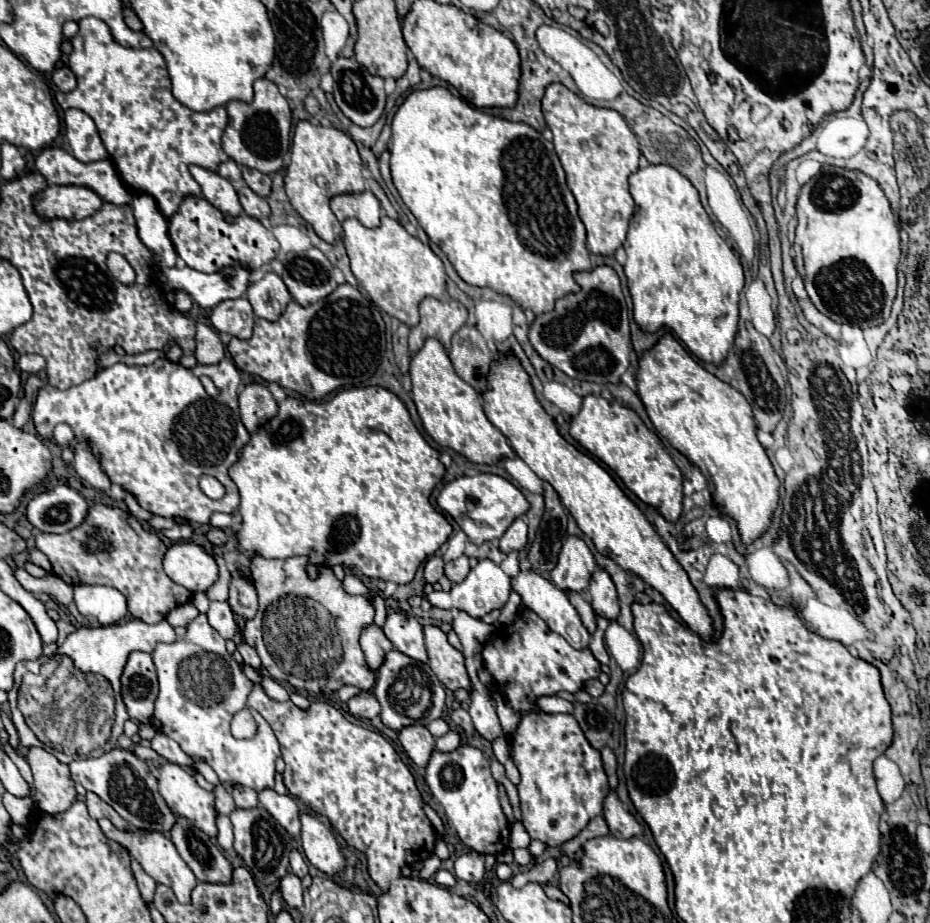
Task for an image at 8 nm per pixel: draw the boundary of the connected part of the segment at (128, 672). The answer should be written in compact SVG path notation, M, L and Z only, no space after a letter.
M132 652L122 674L122 698L130 718L150 722L154 702L158 698L158 678L152 656L146 652Z

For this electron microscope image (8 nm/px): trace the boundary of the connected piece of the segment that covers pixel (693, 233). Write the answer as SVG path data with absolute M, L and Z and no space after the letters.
M650 164L646 168L640 168L638 172L630 174L630 194L636 202L636 212L630 220L630 230L628 230L628 238L624 242L624 250L628 254L628 260L624 264L624 272L626 272L626 278L628 278L628 288L630 288L630 296L632 296L632 302L634 302L634 320L636 324L642 328L642 330L648 330L648 332L654 332L658 328L664 328L664 330L670 330L672 334L676 334L676 338L694 354L698 356L700 360L704 362L712 362L712 364L720 364L724 362L728 350L732 348L732 342L734 342L734 336L736 336L736 330L738 330L738 298L740 298L740 292L744 288L744 272L742 272L742 264L740 264L740 258L738 254L726 244L726 240L720 238L720 234L716 232L716 226L712 224L710 216L706 214L702 202L700 202L700 196L698 196L698 190L694 188L694 184L684 176L680 174L676 168L668 166L668 164Z

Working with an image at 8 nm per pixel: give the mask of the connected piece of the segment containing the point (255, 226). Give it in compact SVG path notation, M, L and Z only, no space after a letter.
M184 196L178 210L168 218L168 236L174 244L176 254L194 270L200 272L216 272L224 266L232 266L232 264L248 264L252 270L260 268L262 264L270 262L276 254L278 254L278 242L276 238L252 216L248 214L240 214L234 220L226 220L224 212L220 212L216 206L212 206L204 196Z

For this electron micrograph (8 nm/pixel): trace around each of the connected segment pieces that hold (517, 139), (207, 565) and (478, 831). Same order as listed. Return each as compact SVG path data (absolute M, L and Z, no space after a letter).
M432 86L432 88L416 90L416 92L408 94L406 100L400 104L400 108L396 110L394 122L392 122L392 138L390 138L388 148L392 154L390 170L392 170L394 186L400 194L400 198L410 208L410 212L416 216L418 224L424 228L428 238L442 248L442 252L448 256L448 260L452 262L452 266L456 268L456 272L460 274L462 280L466 280L468 284L474 284L474 286L486 286L486 288L492 288L500 294L506 294L522 308L530 308L534 314L544 314L544 312L552 310L552 306L558 298L562 298L564 294L570 294L572 290L578 290L572 274L576 270L590 270L592 268L590 258L588 258L588 250L584 244L586 230L584 230L582 220L578 218L576 200L566 186L566 176L564 176L562 164L554 152L554 146L538 130L534 130L532 126L528 126L524 122L510 122L510 120L486 114L484 110L470 106L466 100L454 96L448 88Z
M176 542L164 556L164 572L192 592L206 592L218 580L218 564L196 542Z
M468 744L454 752L432 752L424 780L432 796L444 806L448 824L456 830L458 838L480 854L498 854L510 844L510 824L498 800L498 784L490 774L490 764L484 754Z

